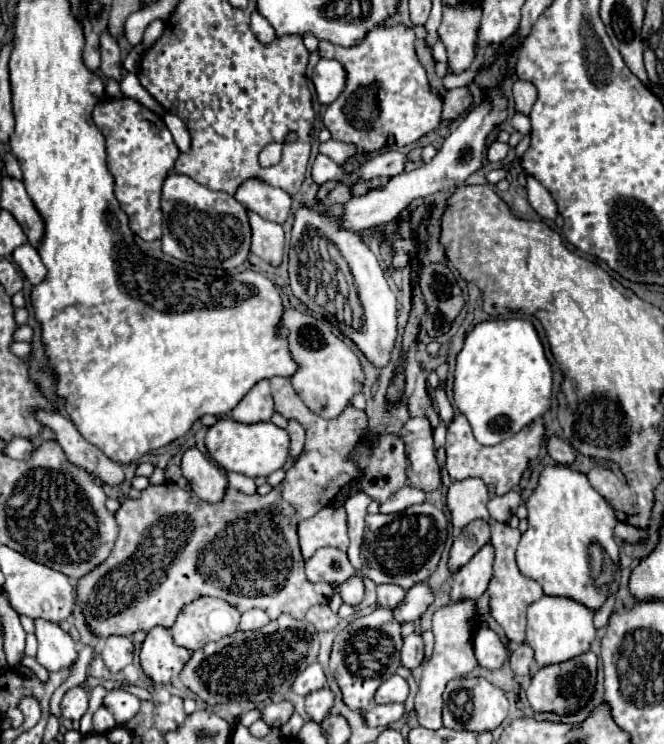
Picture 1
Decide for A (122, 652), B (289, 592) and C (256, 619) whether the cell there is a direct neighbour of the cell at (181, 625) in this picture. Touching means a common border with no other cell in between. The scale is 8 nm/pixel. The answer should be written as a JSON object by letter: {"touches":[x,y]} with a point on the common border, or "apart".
{"A":"apart","B":{"touches":[210,596]},"C":{"touches":[239,621]}}

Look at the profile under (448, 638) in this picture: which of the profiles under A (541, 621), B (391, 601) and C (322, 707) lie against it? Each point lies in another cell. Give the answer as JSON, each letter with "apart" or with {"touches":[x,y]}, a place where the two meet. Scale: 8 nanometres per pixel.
{"A":"apart","B":"apart","C":"apart"}

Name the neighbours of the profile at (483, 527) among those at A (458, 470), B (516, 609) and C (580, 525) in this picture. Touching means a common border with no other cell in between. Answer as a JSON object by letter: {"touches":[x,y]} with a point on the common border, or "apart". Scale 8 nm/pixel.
{"A":"apart","B":{"touches":[489,531]},"C":"apart"}

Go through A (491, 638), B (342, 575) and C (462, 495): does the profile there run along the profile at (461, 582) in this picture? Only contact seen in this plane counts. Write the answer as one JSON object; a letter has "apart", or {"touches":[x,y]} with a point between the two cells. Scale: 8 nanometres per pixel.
{"A":"apart","B":"apart","C":"apart"}

